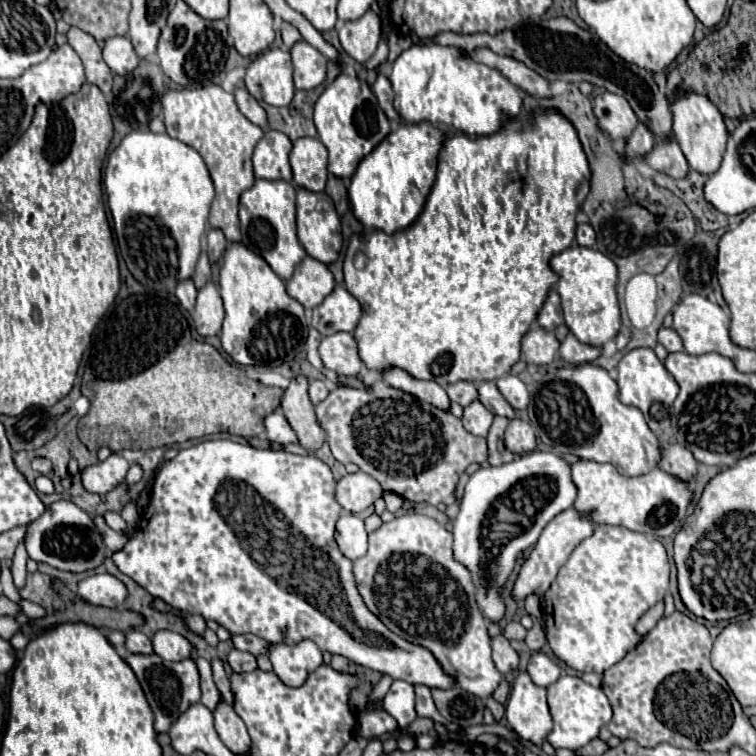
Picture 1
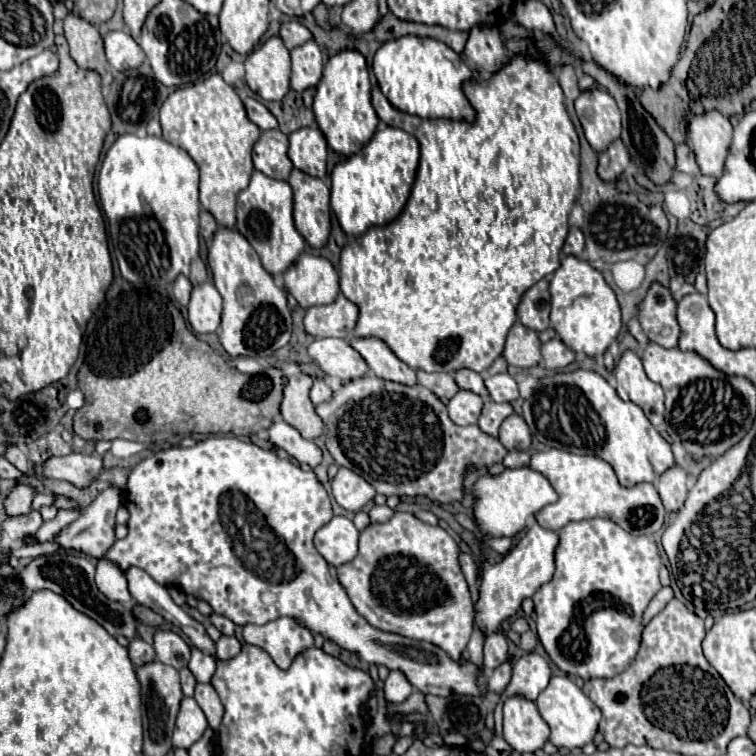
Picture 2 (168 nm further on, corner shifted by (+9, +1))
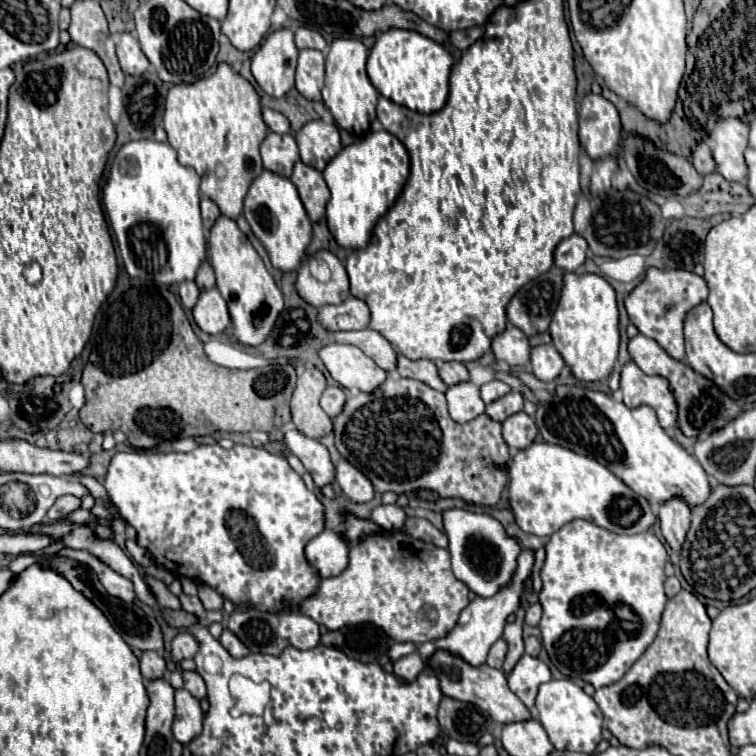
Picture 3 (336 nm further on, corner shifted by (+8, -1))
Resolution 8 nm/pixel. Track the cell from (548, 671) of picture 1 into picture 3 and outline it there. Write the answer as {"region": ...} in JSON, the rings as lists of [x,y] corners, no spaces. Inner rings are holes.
{"region":[[[523,654],[521,660],[515,664],[515,668],[509,672],[507,680],[509,680],[509,688],[531,710],[535,706],[537,688],[539,688],[539,684],[551,680],[551,670],[539,658]]]}

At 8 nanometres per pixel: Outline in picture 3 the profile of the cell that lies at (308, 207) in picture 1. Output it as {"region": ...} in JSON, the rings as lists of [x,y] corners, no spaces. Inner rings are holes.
{"region":[[[299,160],[295,164],[291,182],[297,186],[309,218],[313,222],[321,220],[325,216],[325,206],[327,206],[327,200],[329,200],[329,188],[323,180],[323,174],[319,170],[313,170],[313,166],[305,166]]]}

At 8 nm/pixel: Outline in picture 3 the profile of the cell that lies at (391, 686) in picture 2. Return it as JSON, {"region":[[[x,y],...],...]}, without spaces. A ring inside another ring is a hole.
{"region":[[[413,652],[413,654],[407,654],[407,656],[399,658],[395,662],[393,672],[395,672],[397,678],[401,678],[405,682],[413,682],[419,676],[421,670],[423,670],[423,660],[421,660],[421,656],[417,652]]]}

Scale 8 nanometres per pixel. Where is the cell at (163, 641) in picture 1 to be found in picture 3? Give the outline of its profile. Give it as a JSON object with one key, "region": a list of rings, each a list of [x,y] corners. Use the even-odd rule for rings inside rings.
{"region":[[[189,632],[177,634],[175,640],[173,640],[173,644],[171,644],[171,656],[173,656],[175,662],[179,662],[183,658],[193,658],[197,654],[197,650],[199,650],[197,640]]]}

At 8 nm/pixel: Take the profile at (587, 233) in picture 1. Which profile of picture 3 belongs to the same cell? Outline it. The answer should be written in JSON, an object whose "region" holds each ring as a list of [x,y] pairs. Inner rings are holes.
{"region":[[[573,234],[557,244],[553,254],[555,266],[561,268],[563,272],[573,272],[585,262],[585,252],[587,252],[587,242],[579,234]]]}

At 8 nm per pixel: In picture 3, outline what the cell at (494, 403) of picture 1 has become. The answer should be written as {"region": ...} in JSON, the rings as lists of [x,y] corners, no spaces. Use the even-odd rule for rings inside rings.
{"region":[[[443,362],[443,364],[439,364],[439,374],[441,374],[441,380],[447,386],[469,380],[469,372],[461,362]]]}

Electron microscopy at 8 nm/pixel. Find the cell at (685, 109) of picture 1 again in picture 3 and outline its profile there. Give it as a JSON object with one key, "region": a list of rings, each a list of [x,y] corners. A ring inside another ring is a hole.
{"region":[[[741,118],[719,120],[715,130],[711,132],[715,146],[713,158],[717,162],[717,172],[733,182],[745,182],[747,166],[745,166],[745,146],[749,142],[749,124]]]}

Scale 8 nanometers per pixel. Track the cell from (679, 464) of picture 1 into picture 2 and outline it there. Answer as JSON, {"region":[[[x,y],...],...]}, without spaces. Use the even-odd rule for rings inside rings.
{"region":[[[680,464],[668,468],[668,472],[664,472],[660,480],[656,480],[656,490],[660,492],[660,498],[668,512],[678,512],[682,508],[688,494],[686,482],[688,482],[688,474]]]}

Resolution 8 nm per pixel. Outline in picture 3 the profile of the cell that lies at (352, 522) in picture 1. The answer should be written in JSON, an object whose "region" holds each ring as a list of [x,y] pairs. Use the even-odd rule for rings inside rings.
{"region":[[[323,530],[305,546],[305,558],[321,578],[337,576],[347,568],[349,546],[333,530]]]}

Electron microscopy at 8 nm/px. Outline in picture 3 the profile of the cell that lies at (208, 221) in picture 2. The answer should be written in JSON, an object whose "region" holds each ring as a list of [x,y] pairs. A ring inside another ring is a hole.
{"region":[[[201,196],[201,216],[203,216],[203,226],[205,228],[211,228],[213,226],[213,222],[219,218],[219,208],[217,208],[217,204],[211,200],[211,198],[207,198],[207,196]]]}

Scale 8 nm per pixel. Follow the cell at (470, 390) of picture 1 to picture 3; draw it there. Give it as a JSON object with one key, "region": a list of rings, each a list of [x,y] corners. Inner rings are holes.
{"region":[[[397,354],[397,374],[405,376],[405,378],[415,378],[421,380],[425,384],[429,384],[431,388],[445,392],[447,386],[441,382],[439,374],[437,374],[437,364],[429,362],[427,358],[421,360],[409,360],[403,354]]]}

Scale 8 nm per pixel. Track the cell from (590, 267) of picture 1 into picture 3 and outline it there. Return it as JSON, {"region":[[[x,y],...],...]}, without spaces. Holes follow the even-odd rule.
{"region":[[[565,272],[563,292],[549,326],[549,334],[557,352],[577,380],[607,380],[615,368],[619,348],[619,312],[615,302],[615,290],[611,288],[611,284],[597,274]]]}

